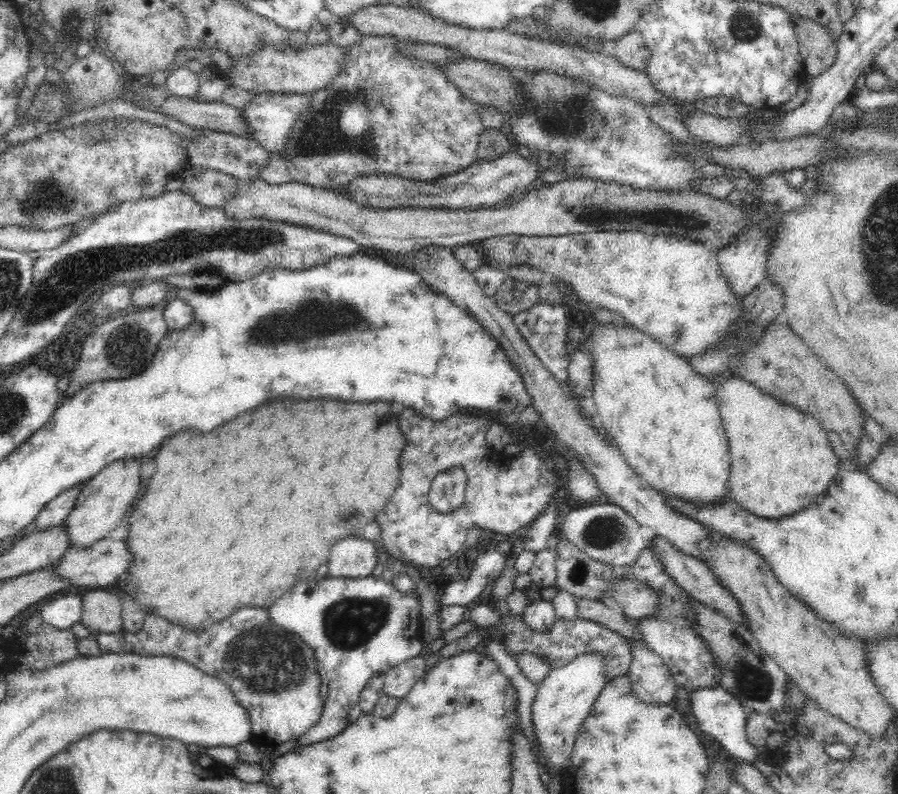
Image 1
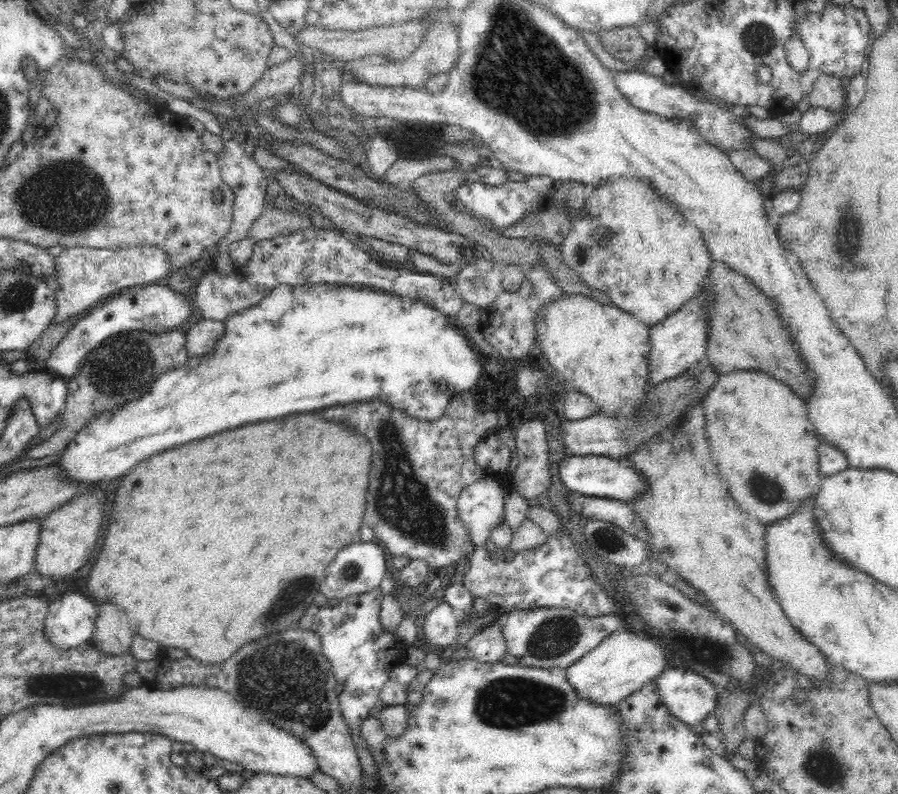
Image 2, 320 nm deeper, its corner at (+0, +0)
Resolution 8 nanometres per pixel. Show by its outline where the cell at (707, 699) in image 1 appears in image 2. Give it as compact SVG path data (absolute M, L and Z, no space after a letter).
M669 667L654 682L660 703L690 728L713 713L717 690L704 676Z

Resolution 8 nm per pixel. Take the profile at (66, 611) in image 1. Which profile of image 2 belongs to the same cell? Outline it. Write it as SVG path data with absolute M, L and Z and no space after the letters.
M64 594L60 600L50 602L43 628L47 642L64 652L76 650L78 646L92 644L97 607L98 603L82 594Z

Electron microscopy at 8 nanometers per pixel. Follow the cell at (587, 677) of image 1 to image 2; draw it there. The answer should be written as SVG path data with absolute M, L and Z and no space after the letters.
M618 630L605 638L598 648L580 658L572 667L568 667L565 672L568 675L568 683L580 698L614 707L633 692L642 690L644 686L656 680L669 668L669 661L667 650L646 633Z

